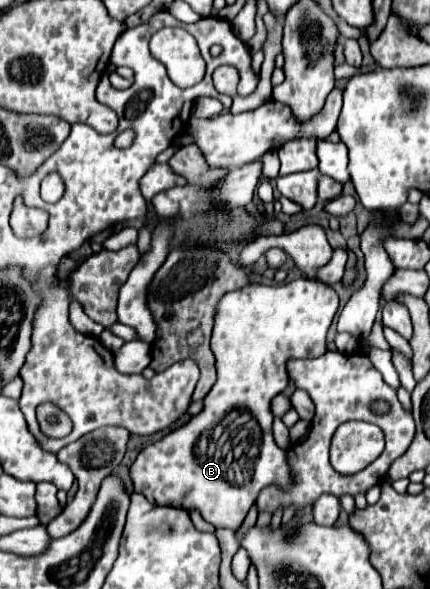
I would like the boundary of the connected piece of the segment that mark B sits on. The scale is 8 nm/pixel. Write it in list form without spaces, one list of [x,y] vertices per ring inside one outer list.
[[[296,278],[282,286],[250,284],[234,290],[218,304],[212,330],[212,350],[216,356],[218,380],[204,398],[204,410],[182,428],[166,434],[162,440],[146,446],[130,466],[134,492],[146,496],[156,506],[198,510],[202,518],[216,528],[238,530],[258,494],[266,486],[288,490],[294,486],[294,470],[288,464],[286,450],[272,438],[270,400],[288,384],[288,358],[318,358],[326,348],[326,332],[338,312],[340,298],[336,290],[320,280]]]

